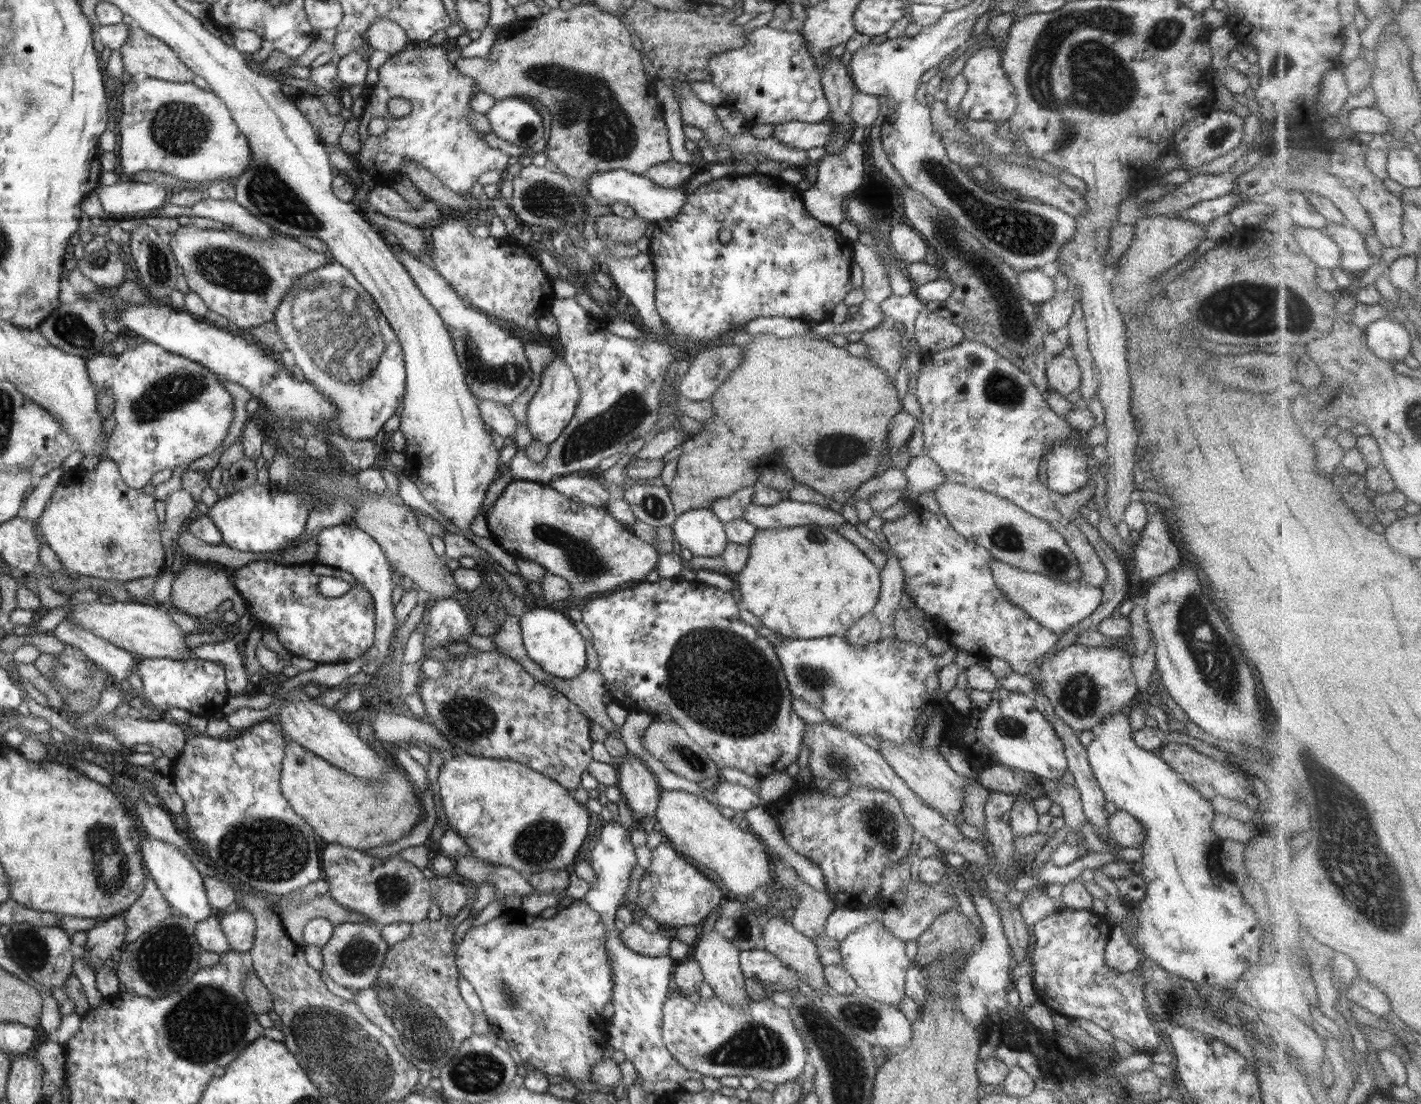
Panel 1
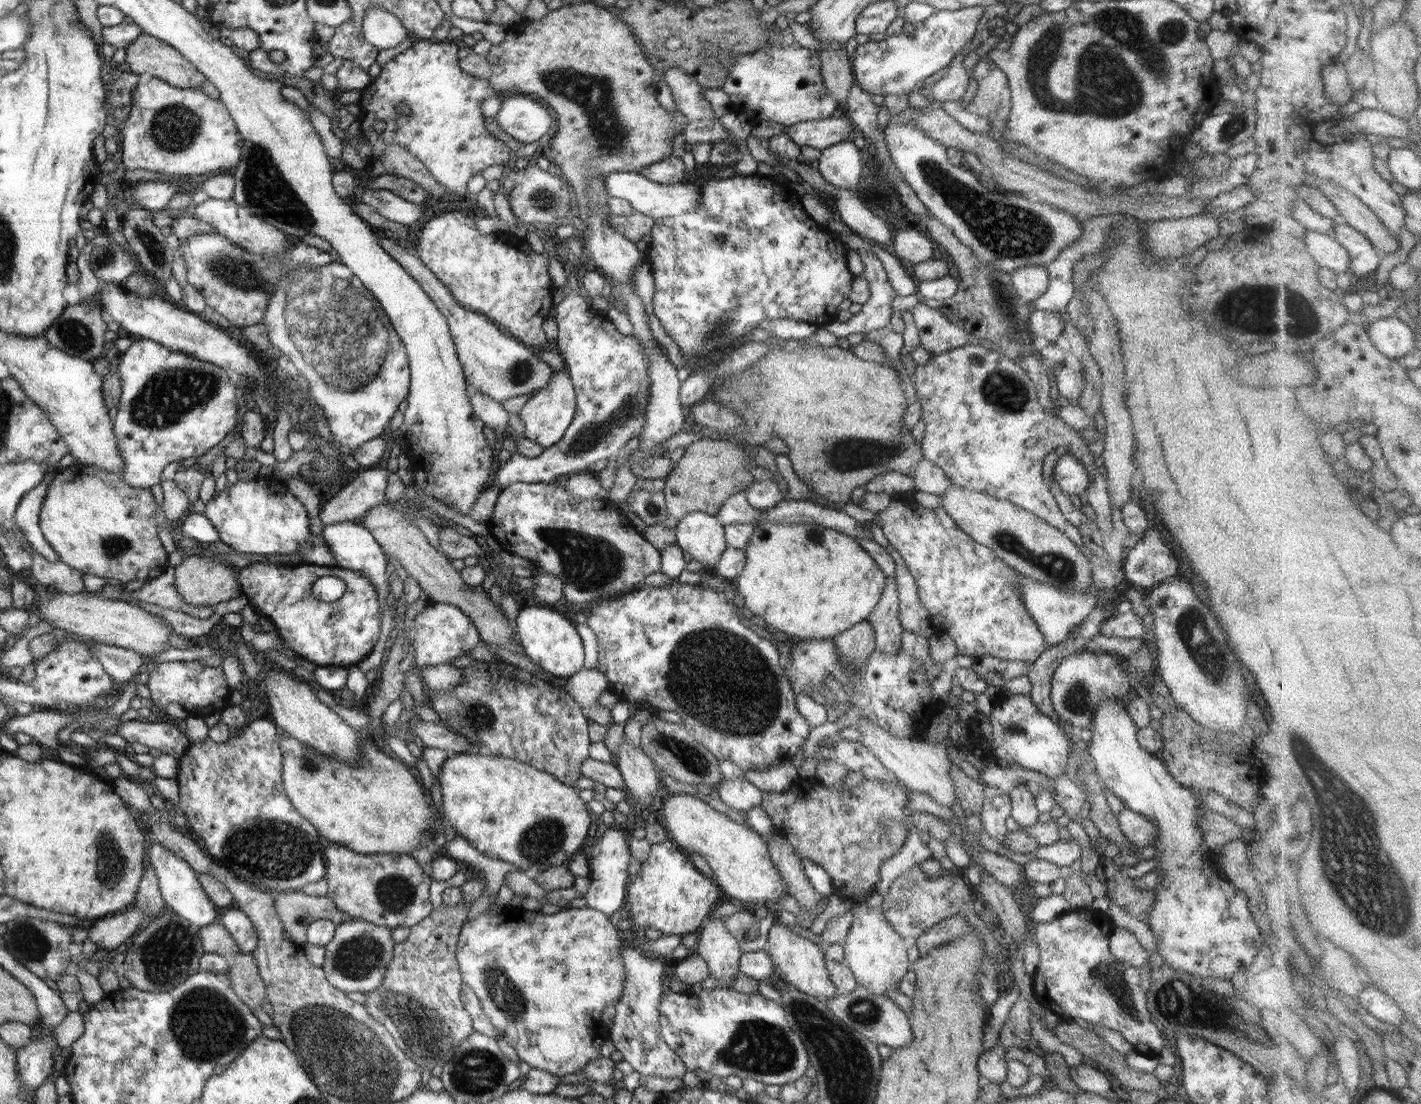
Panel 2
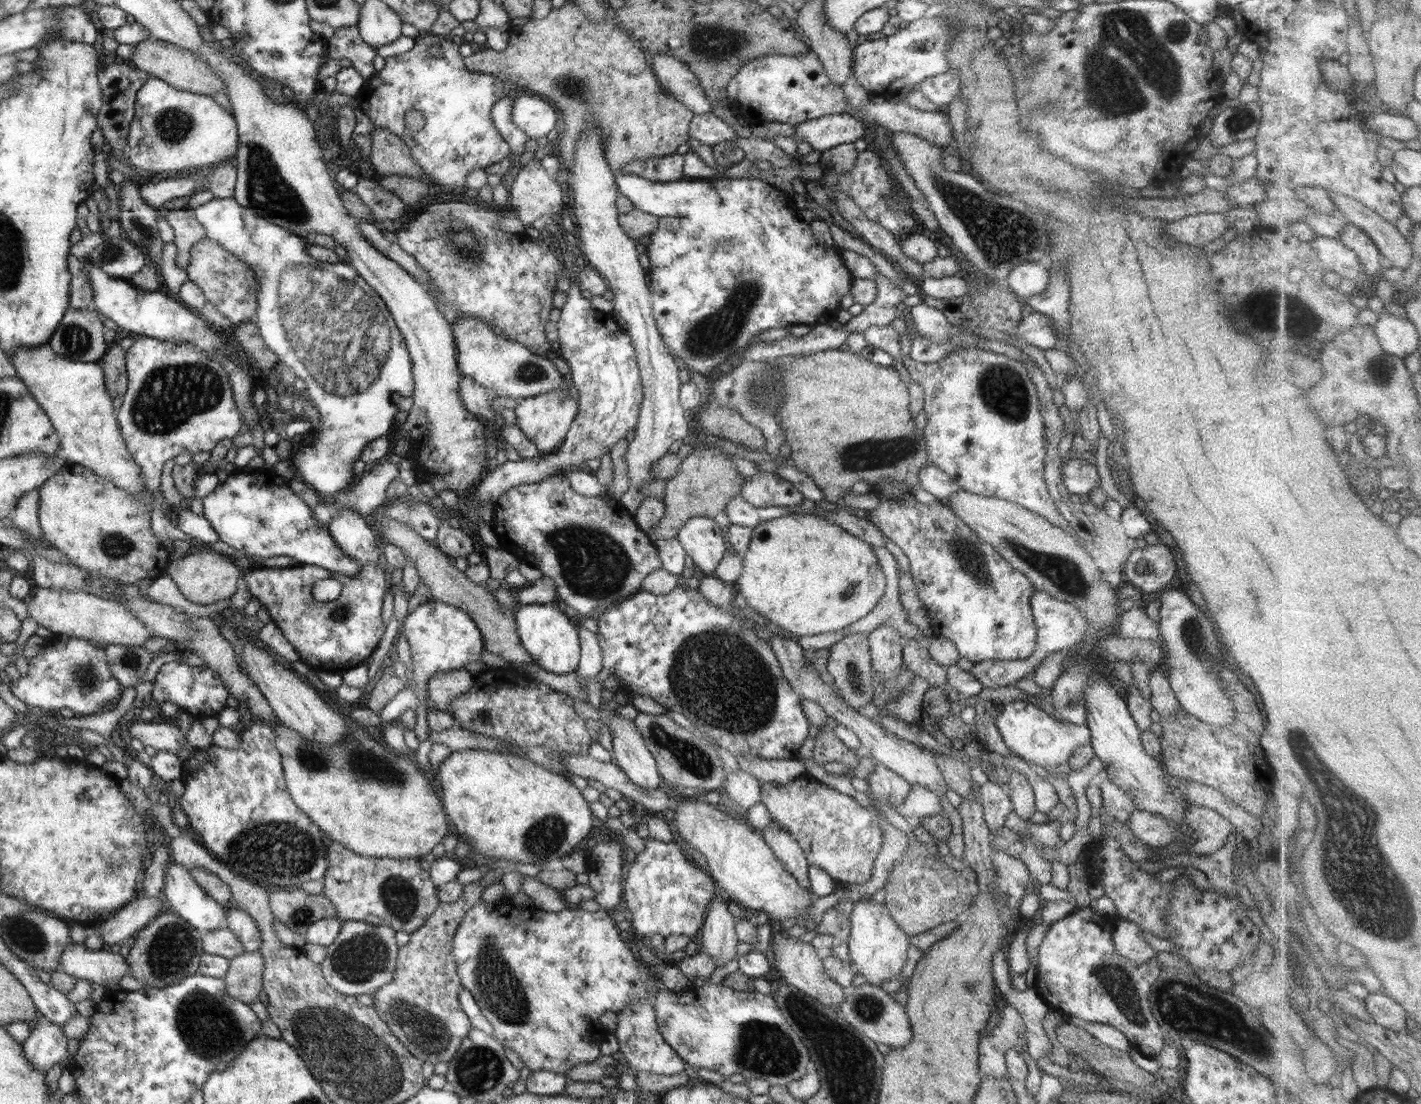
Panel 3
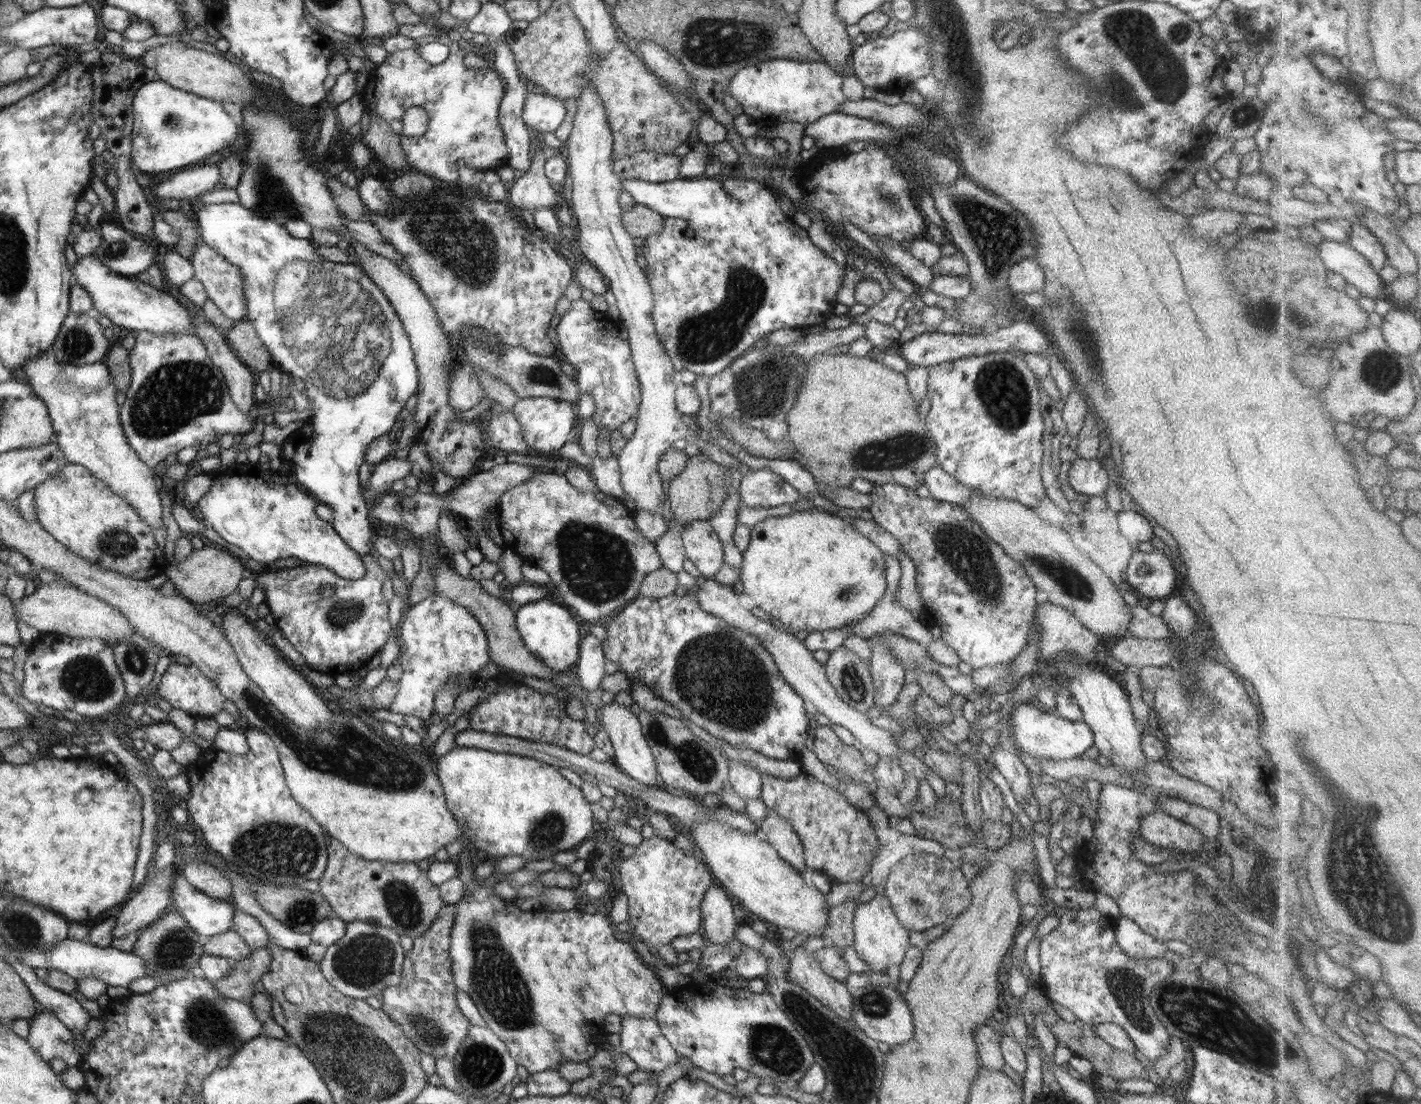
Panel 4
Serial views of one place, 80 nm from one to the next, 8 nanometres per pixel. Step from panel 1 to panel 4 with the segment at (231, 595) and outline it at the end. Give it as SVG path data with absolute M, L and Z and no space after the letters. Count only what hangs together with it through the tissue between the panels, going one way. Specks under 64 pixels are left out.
M218 545L204 546L202 549L193 549L185 560L172 562L167 567L166 577L175 585L179 594L201 607L207 607L234 593L238 582L244 578L244 564L237 556Z

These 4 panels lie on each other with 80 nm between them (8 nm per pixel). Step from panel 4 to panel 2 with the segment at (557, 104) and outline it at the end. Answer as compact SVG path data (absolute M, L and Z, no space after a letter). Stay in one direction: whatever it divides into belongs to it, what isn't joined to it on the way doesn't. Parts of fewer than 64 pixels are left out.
M513 94L499 100L499 103L502 108L496 113L496 122L514 140L530 144L550 130L551 118L542 103Z

